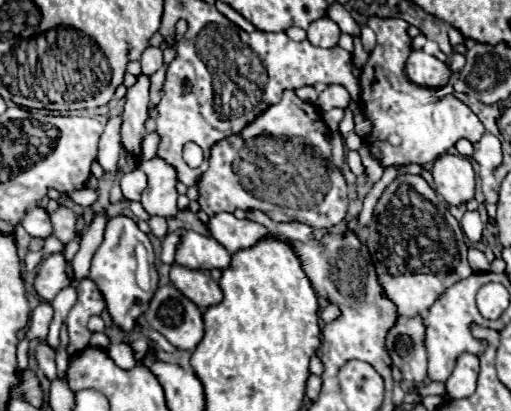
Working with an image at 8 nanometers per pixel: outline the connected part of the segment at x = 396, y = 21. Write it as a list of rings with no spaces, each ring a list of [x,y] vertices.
[[[370,16],[368,26],[376,32],[376,46],[362,68],[360,102],[362,114],[372,124],[372,130],[364,140],[374,158],[380,160],[382,168],[404,174],[402,170],[410,164],[430,164],[444,156],[460,138],[470,142],[480,140],[484,124],[464,102],[452,94],[438,98],[436,88],[416,86],[408,78],[404,62],[412,52],[412,36],[408,34],[410,24],[402,18]]]

